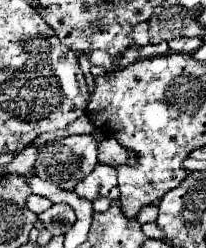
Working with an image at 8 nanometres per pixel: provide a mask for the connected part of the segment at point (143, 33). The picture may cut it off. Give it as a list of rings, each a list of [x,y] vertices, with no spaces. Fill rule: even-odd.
[[[146,22],[136,24],[131,30],[131,36],[138,46],[146,46],[148,44],[148,24]]]

